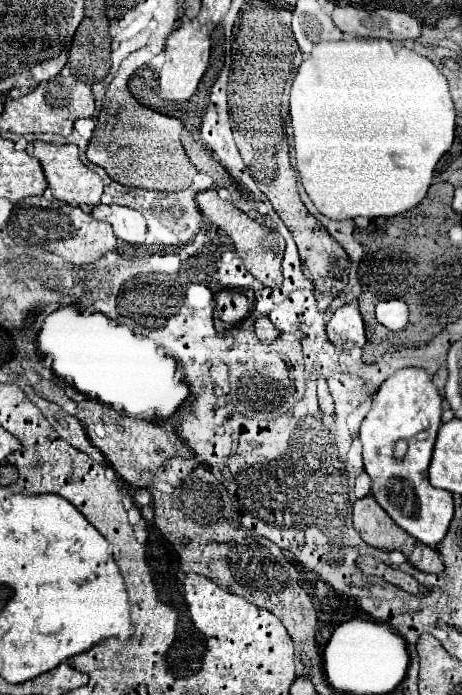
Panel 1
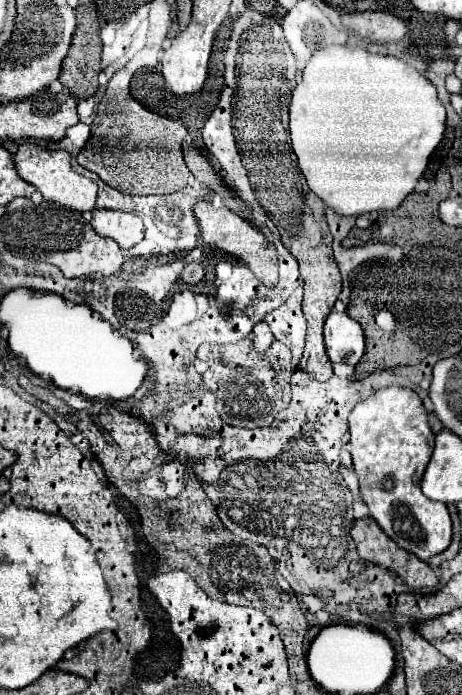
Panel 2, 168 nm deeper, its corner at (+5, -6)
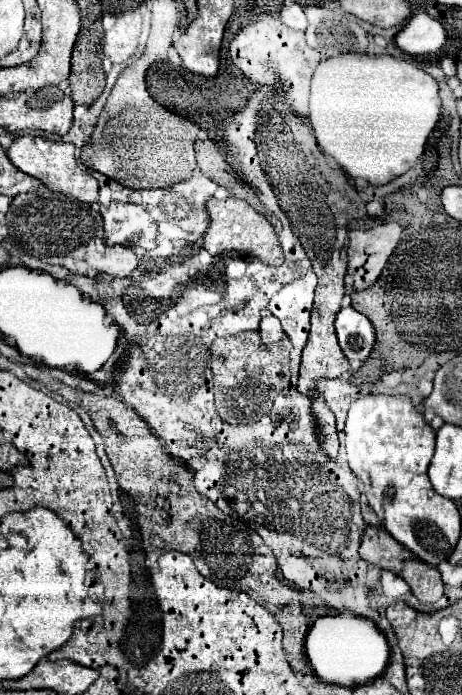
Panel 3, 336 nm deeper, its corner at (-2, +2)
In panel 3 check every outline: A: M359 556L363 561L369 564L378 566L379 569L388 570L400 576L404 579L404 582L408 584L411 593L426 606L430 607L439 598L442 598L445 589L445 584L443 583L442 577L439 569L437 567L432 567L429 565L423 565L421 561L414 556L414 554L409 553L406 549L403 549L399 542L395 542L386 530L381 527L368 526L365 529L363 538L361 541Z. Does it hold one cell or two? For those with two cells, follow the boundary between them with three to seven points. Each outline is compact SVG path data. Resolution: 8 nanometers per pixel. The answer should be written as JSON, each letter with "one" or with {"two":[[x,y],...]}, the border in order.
{"A":"one"}

